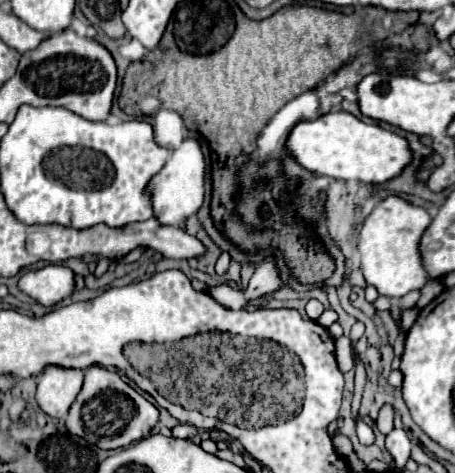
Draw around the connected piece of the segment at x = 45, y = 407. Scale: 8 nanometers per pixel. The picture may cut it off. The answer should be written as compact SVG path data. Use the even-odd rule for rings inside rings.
M46 365L42 375L36 377L36 401L40 409L50 417L66 415L66 409L74 403L74 397L82 389L84 373L80 369L66 369L58 365Z

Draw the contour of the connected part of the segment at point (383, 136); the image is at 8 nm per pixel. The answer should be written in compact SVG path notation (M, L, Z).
M330 111L316 121L300 121L292 129L286 141L286 149L304 169L316 175L374 185L382 185L398 177L412 161L412 149L408 139L388 129L382 129L376 123L364 123L346 111Z

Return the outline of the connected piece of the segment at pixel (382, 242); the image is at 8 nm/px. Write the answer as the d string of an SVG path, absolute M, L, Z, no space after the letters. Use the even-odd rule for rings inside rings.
M398 195L382 199L366 217L360 229L358 249L362 255L362 271L368 285L374 285L380 295L400 299L408 291L420 289L426 283L426 269L418 253L418 241L432 217L424 207L412 205Z

